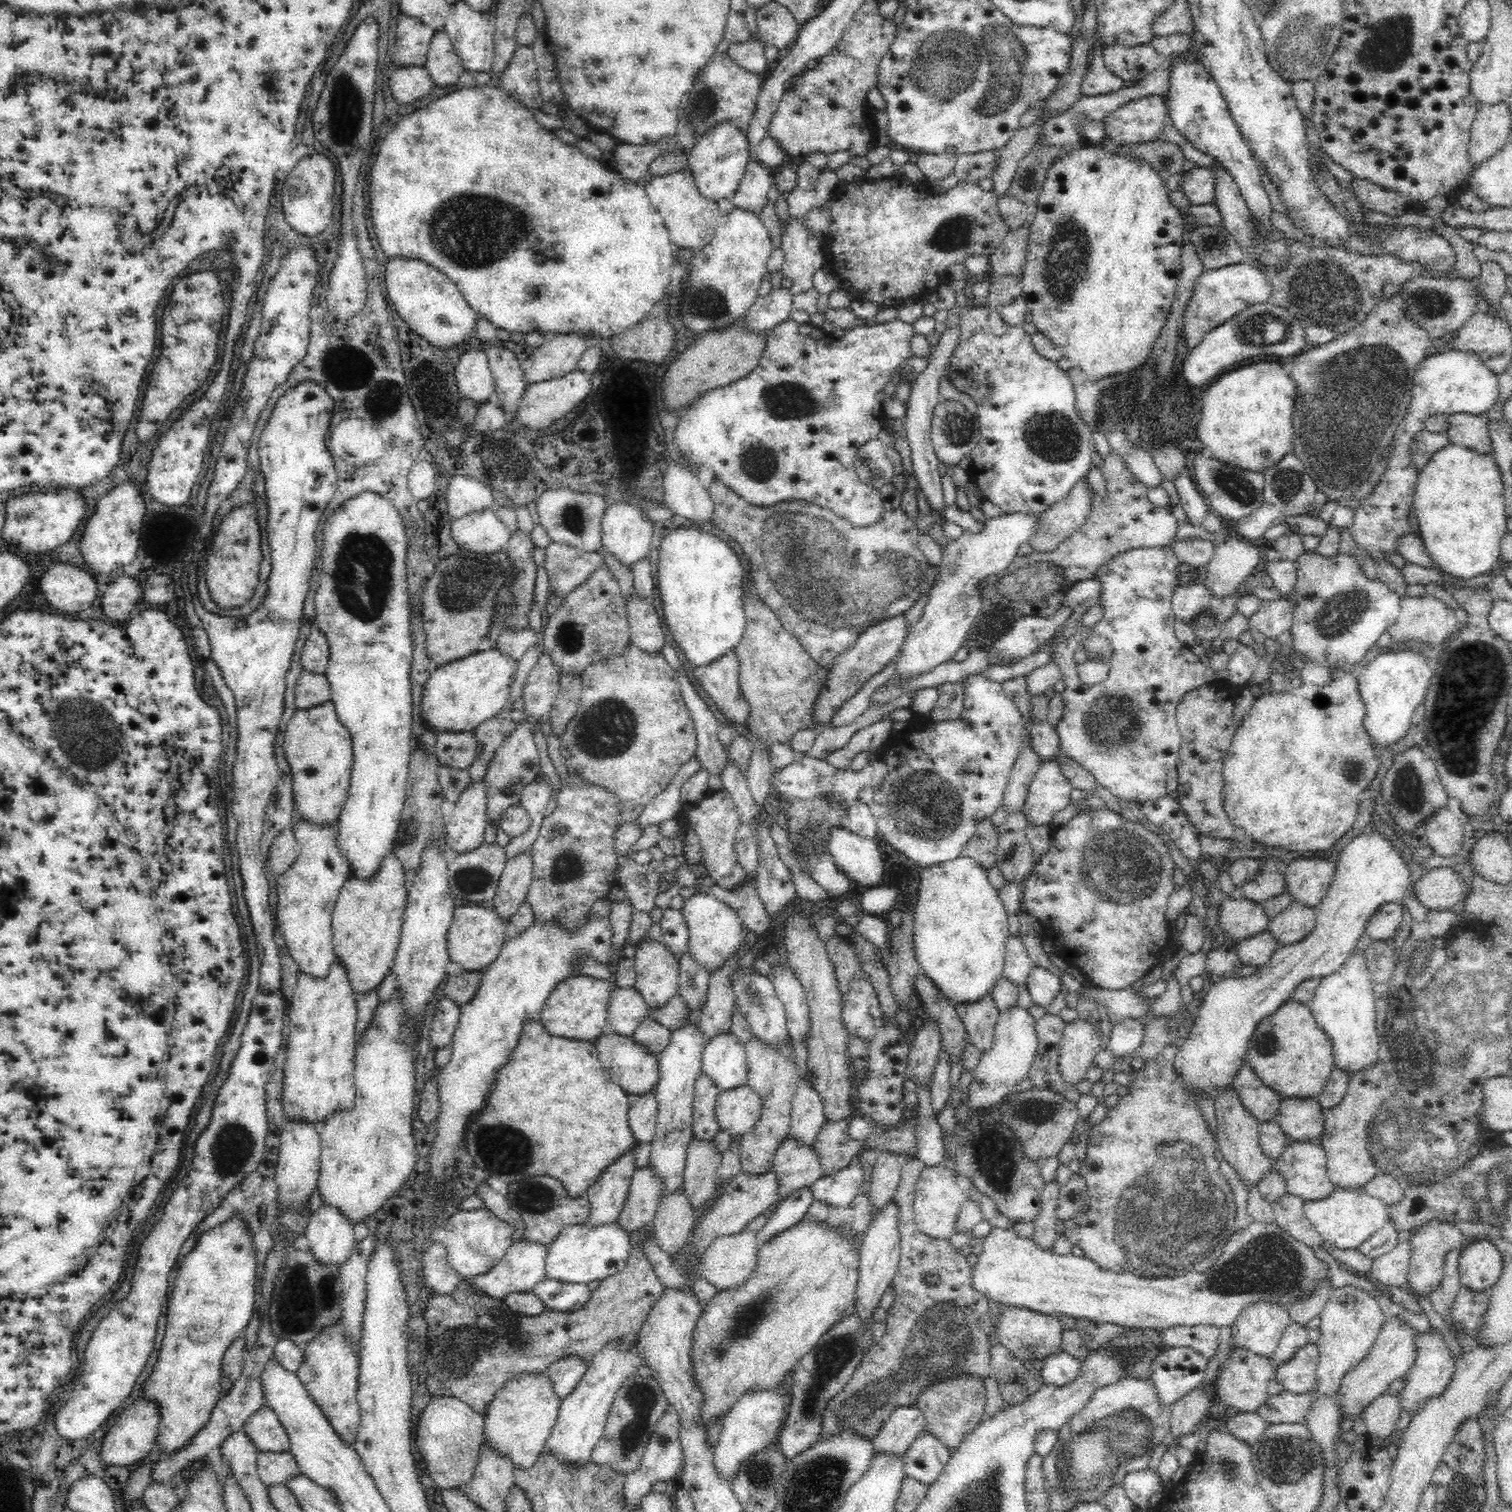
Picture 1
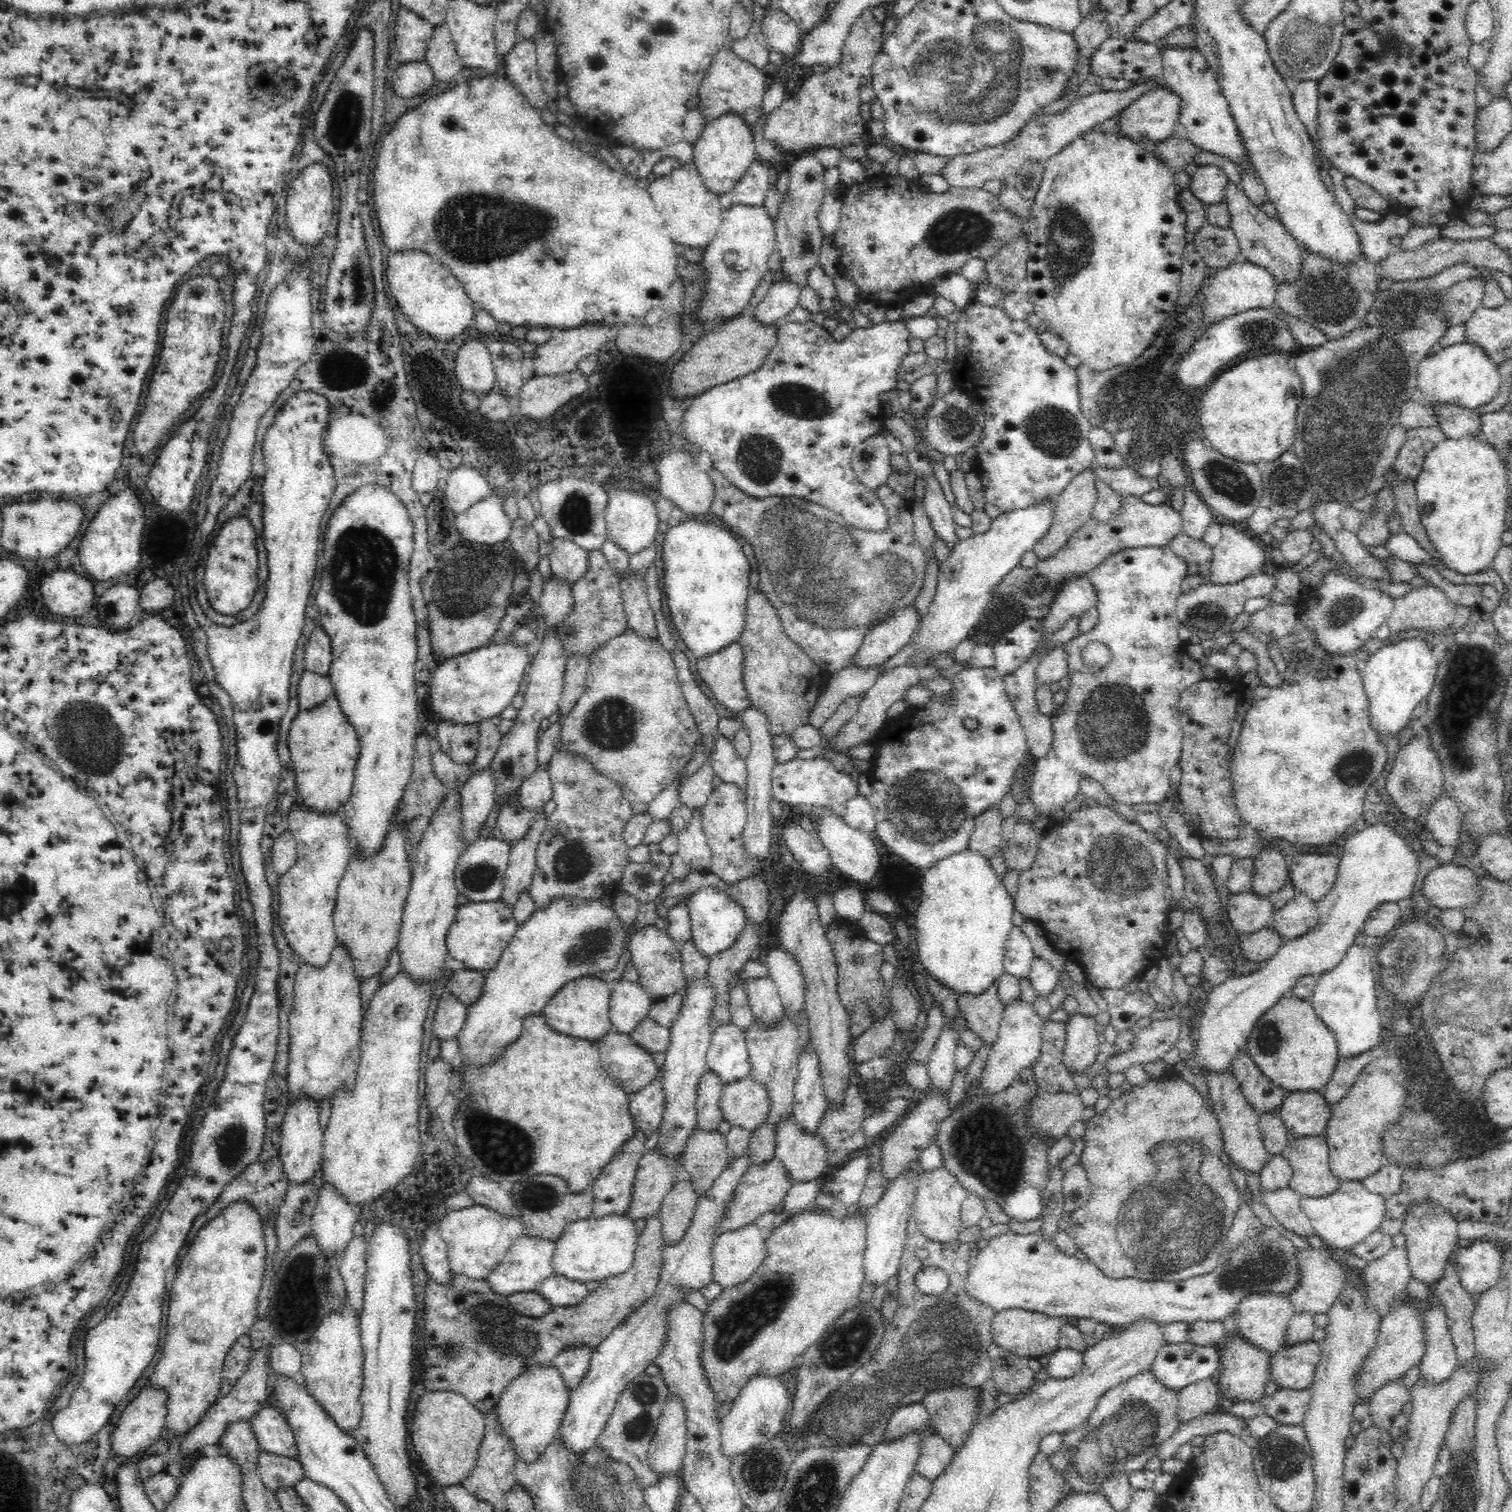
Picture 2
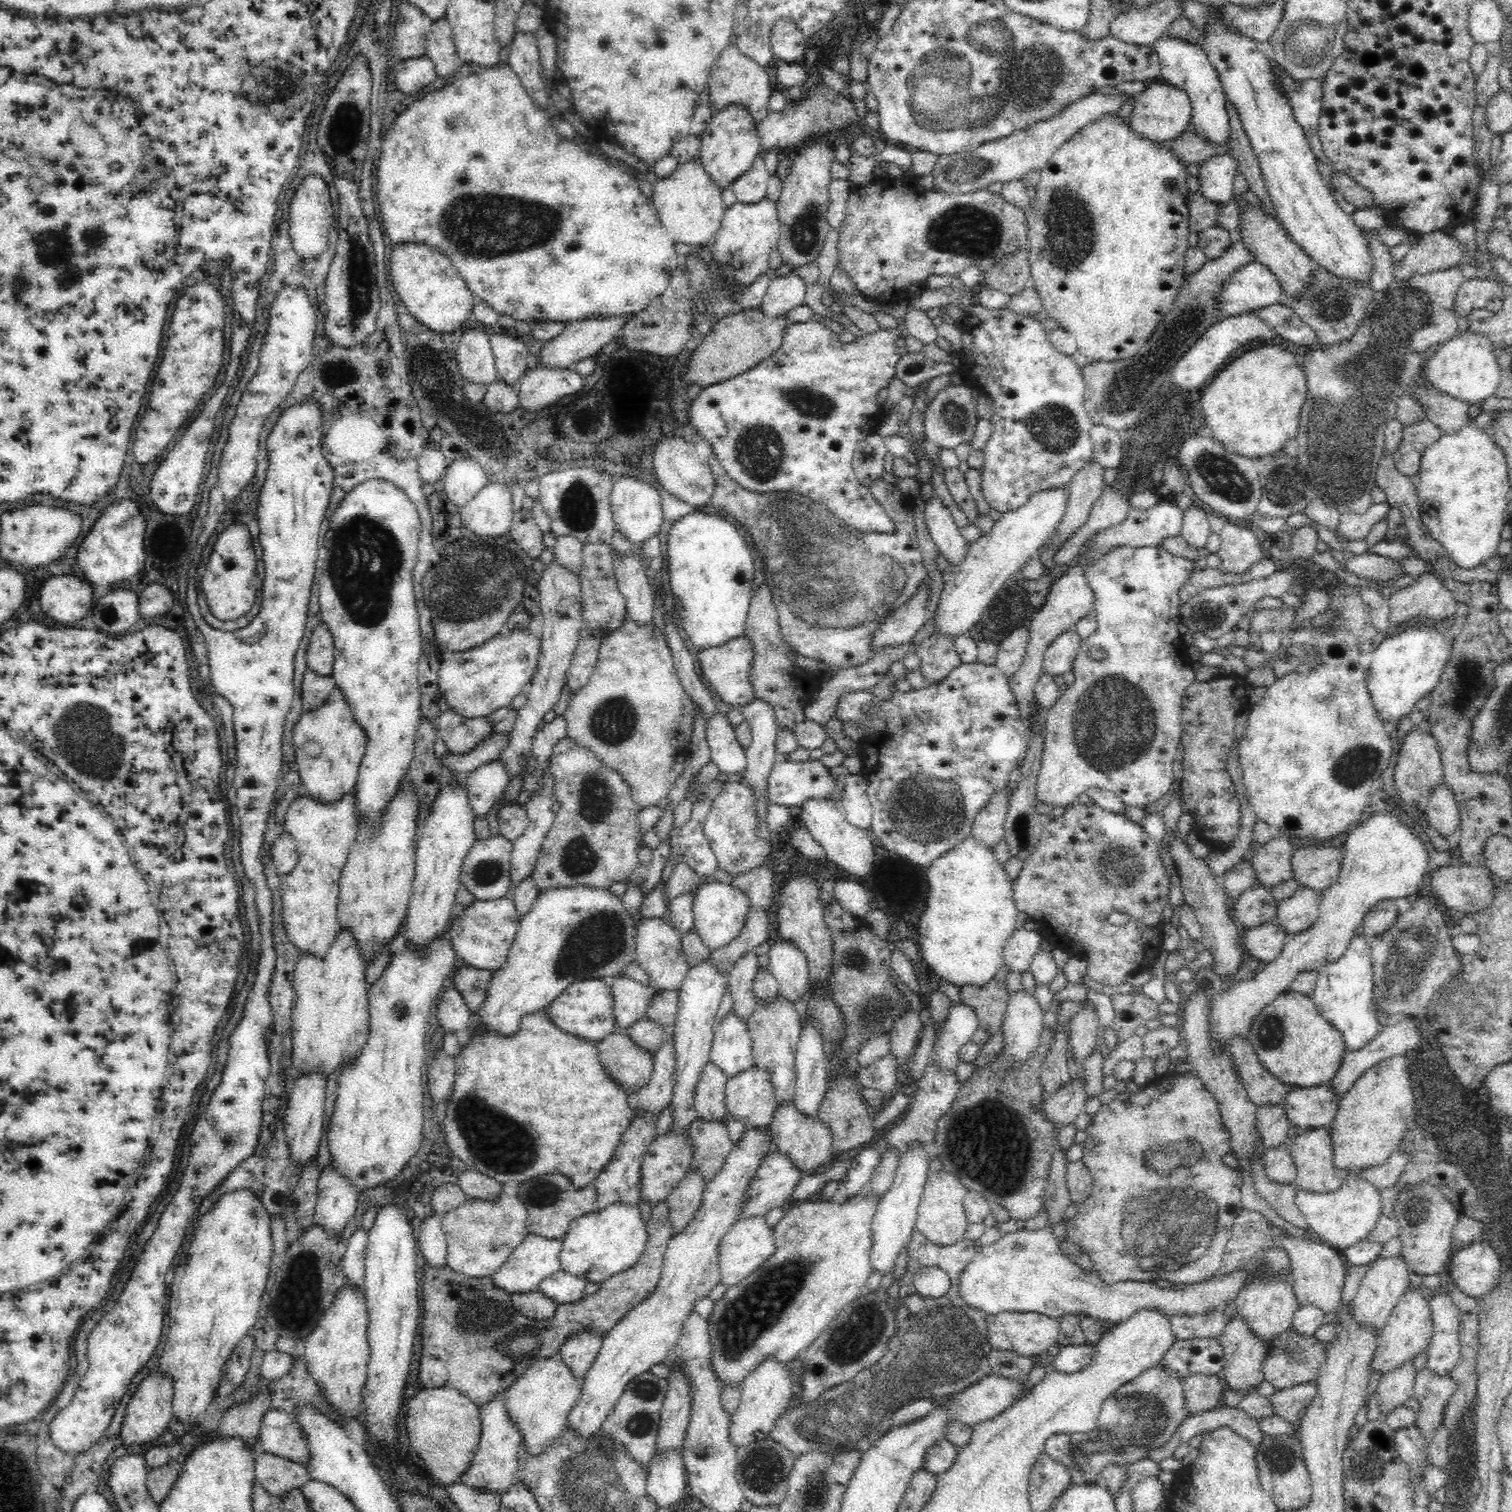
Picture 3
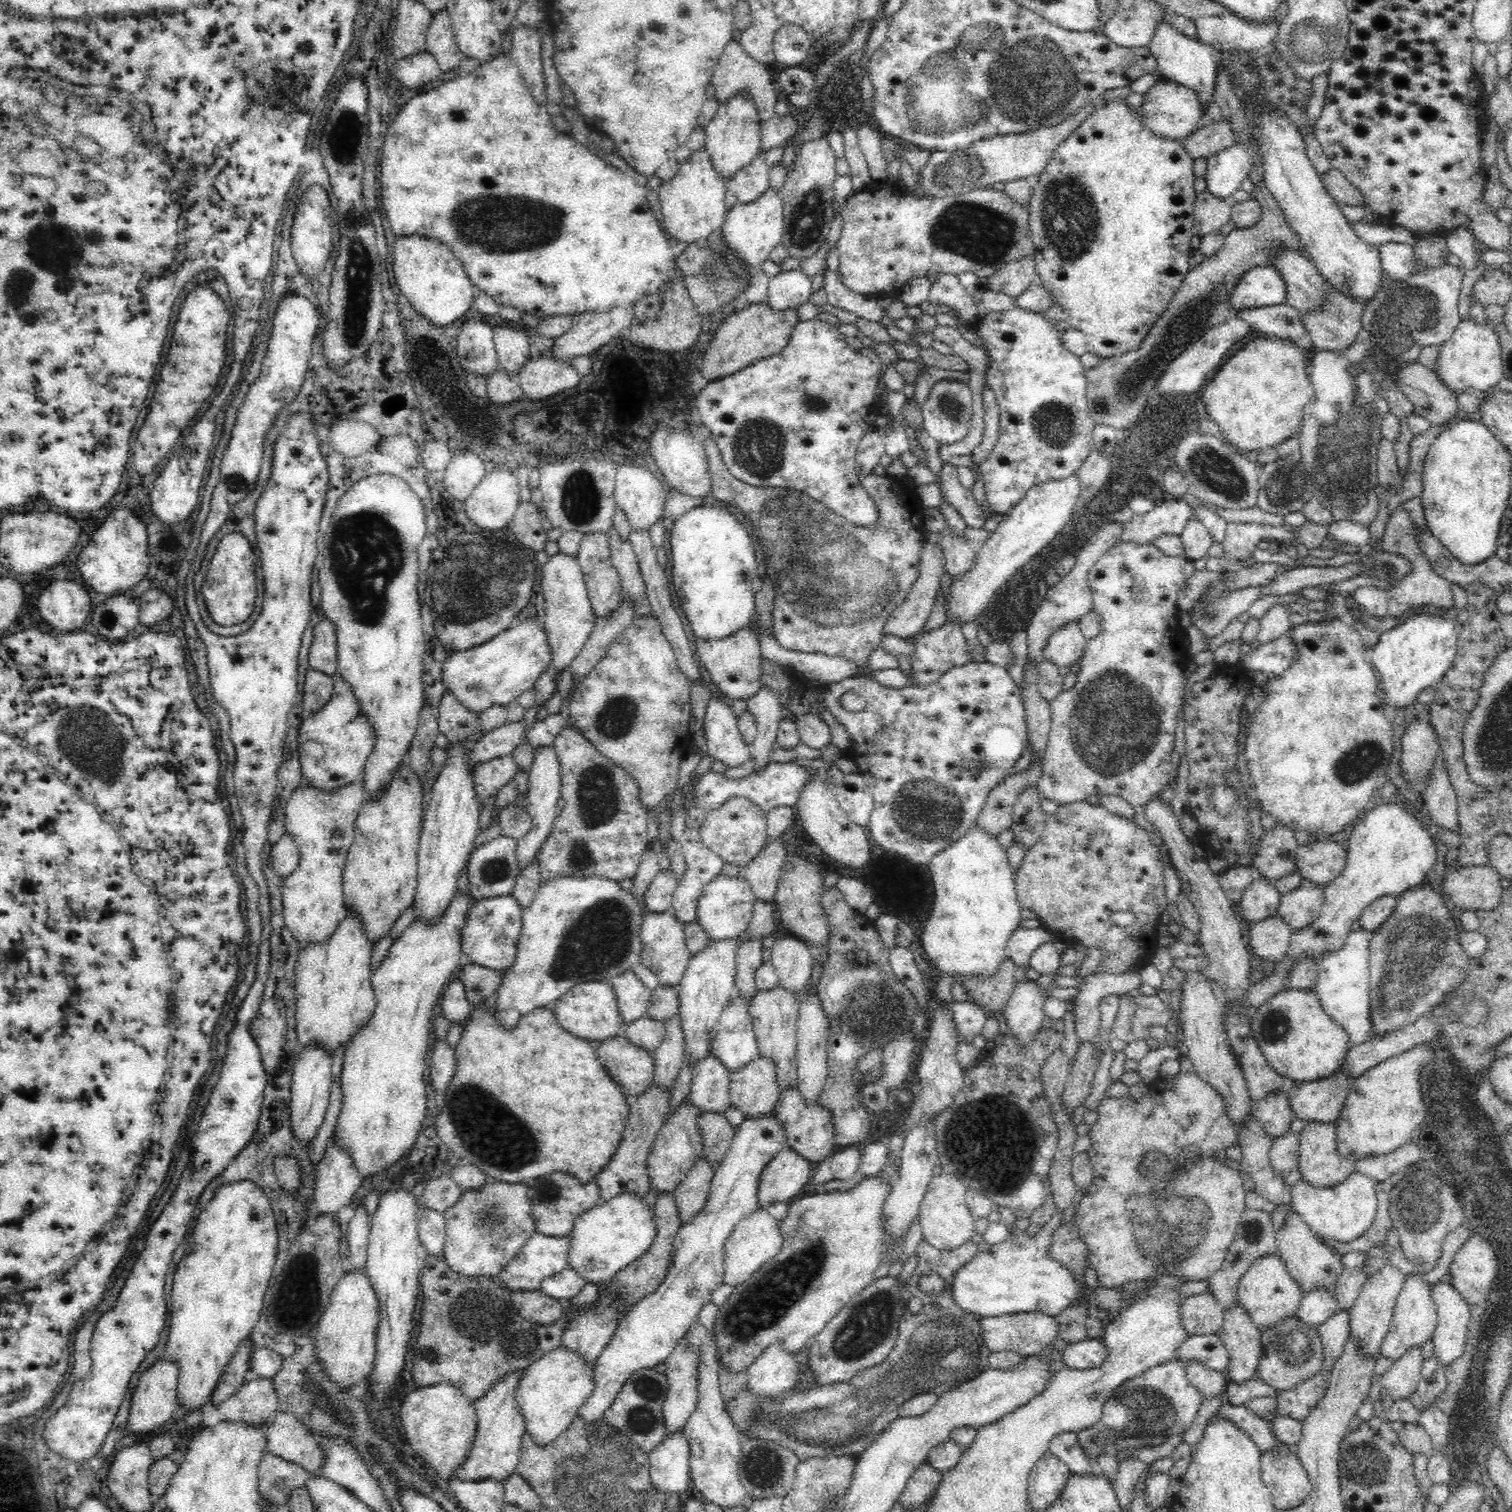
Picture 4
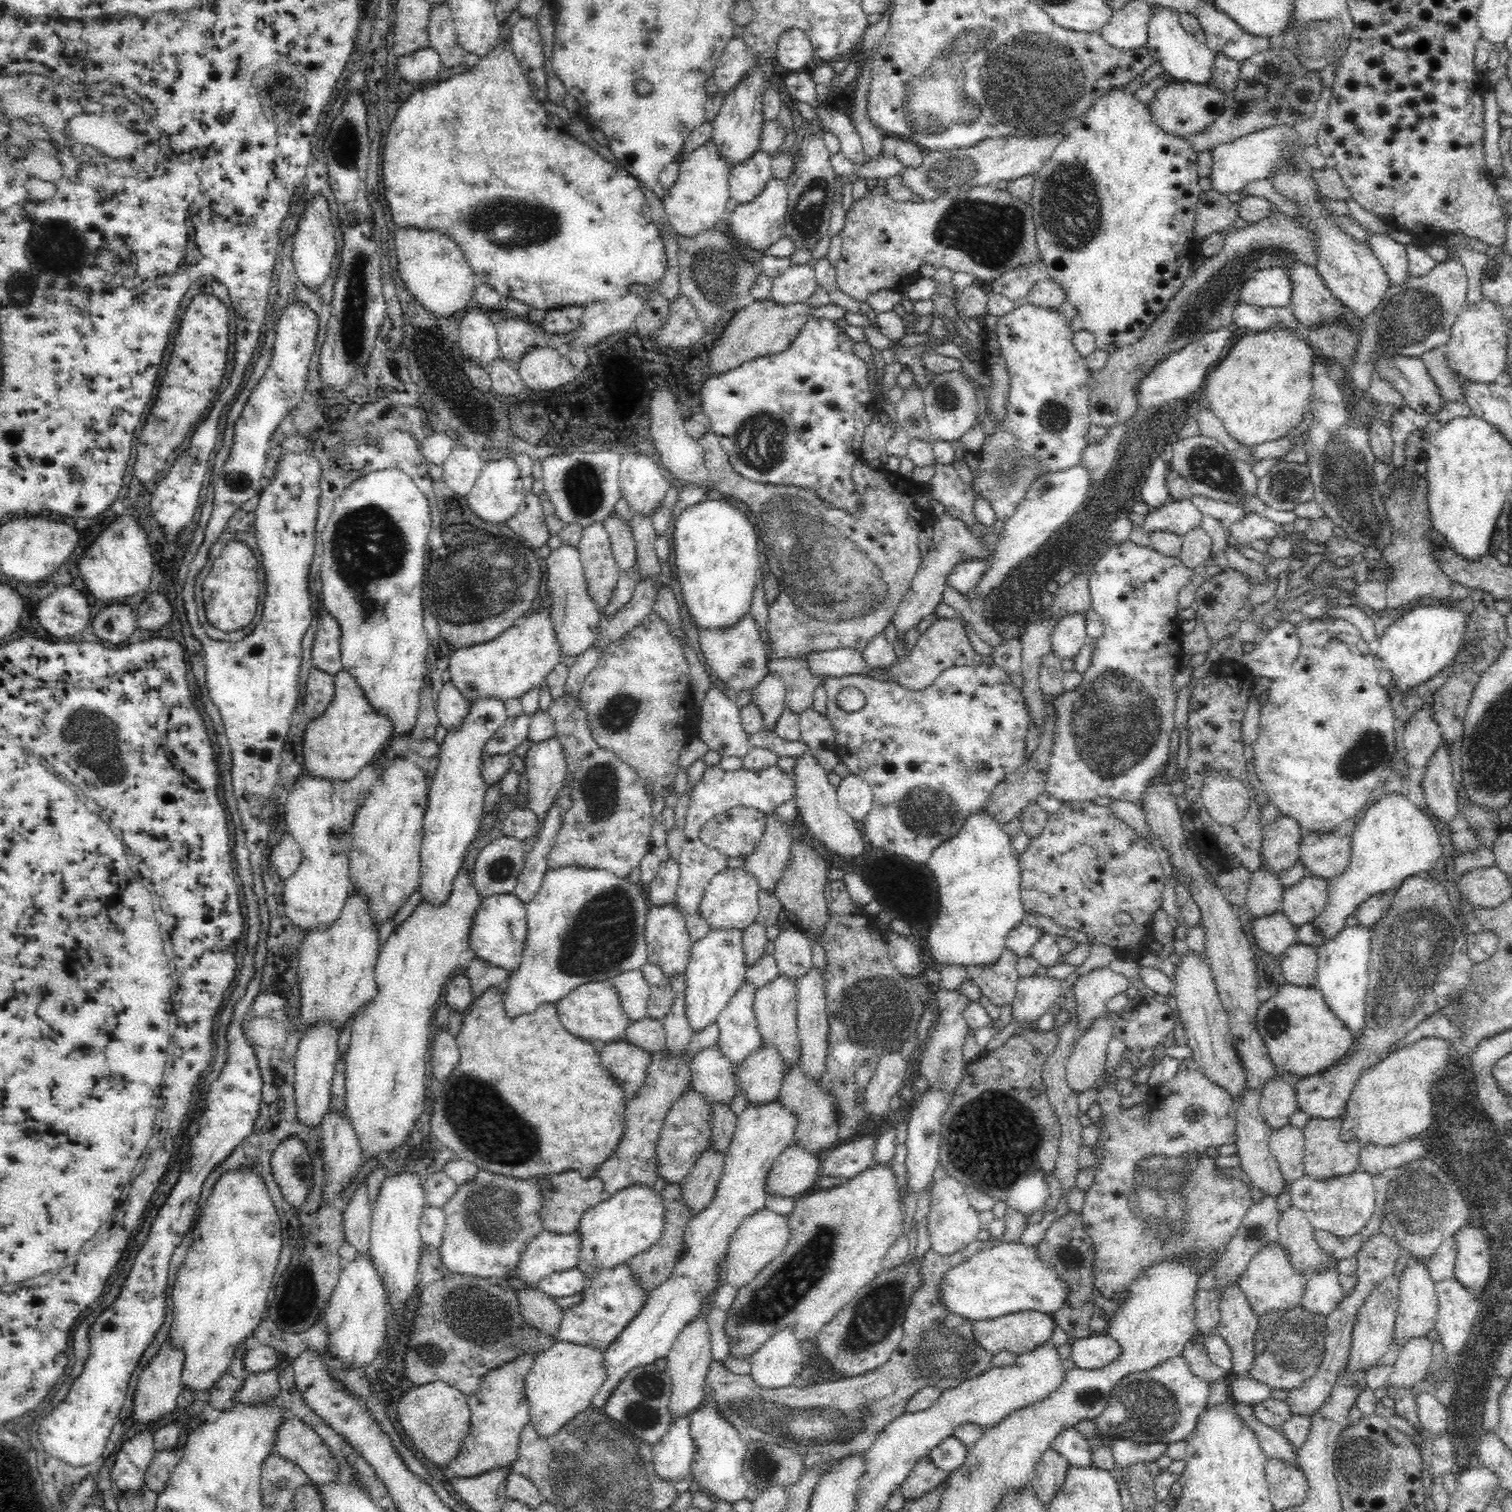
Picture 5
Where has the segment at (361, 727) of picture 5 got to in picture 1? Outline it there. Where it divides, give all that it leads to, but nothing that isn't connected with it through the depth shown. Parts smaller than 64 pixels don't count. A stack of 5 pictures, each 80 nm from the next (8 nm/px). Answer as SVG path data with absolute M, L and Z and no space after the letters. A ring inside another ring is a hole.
M333 701L298 709L284 731L283 745L293 778L295 815L320 826L336 824L350 792L354 753L352 735L340 722Z

